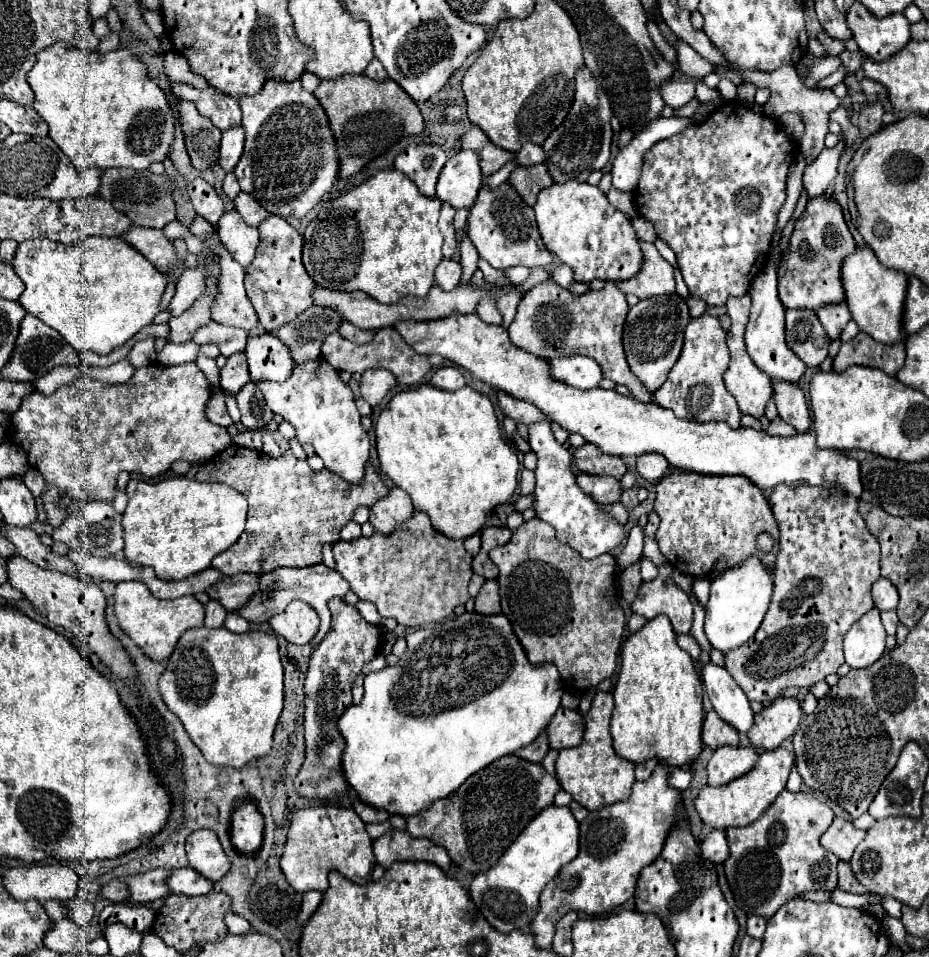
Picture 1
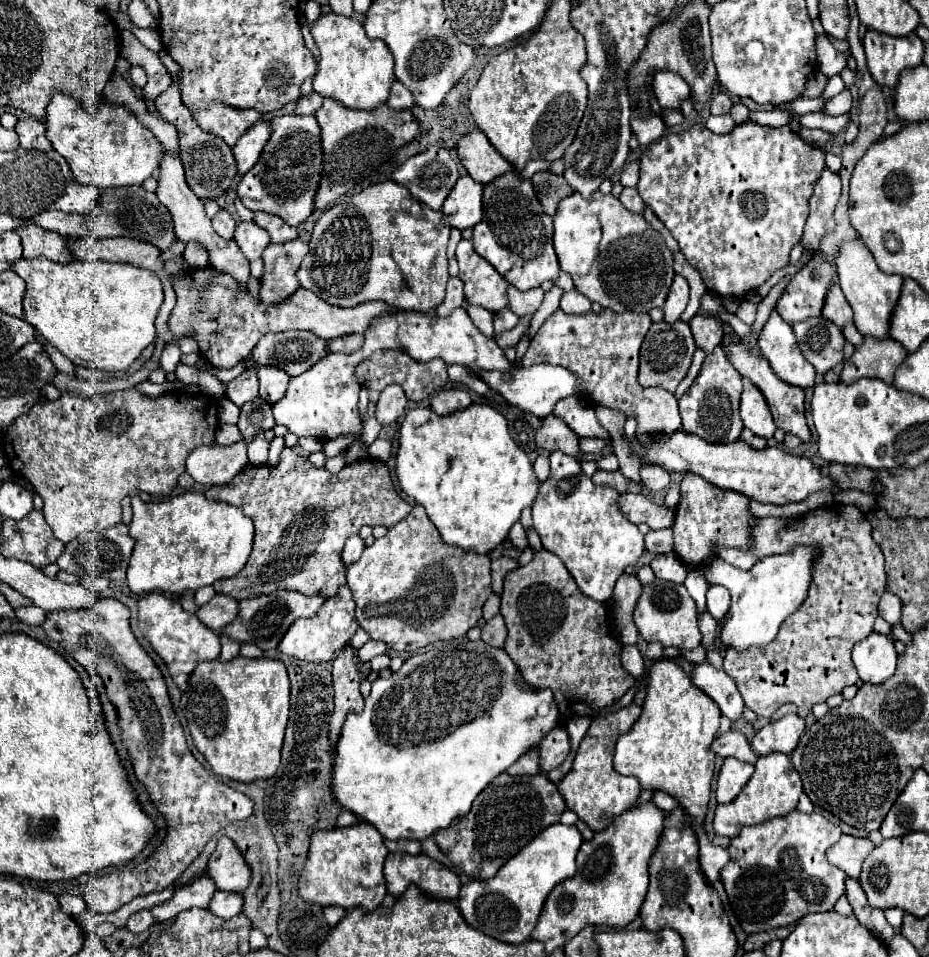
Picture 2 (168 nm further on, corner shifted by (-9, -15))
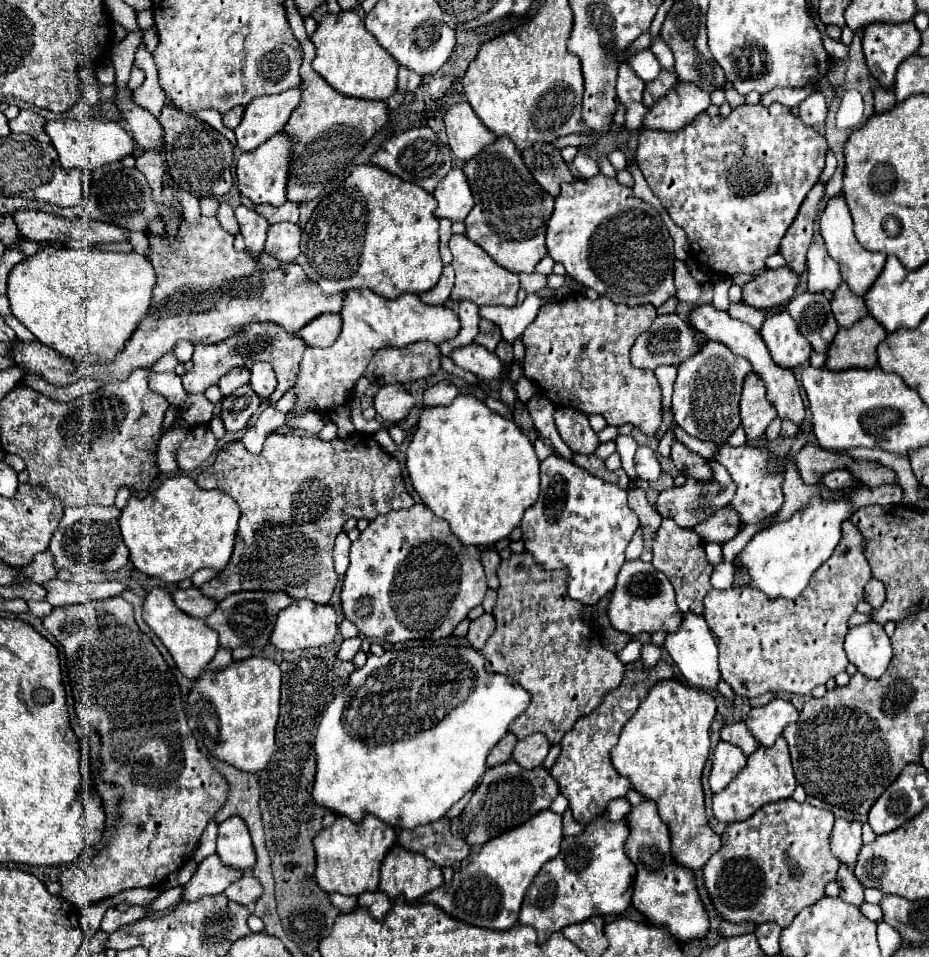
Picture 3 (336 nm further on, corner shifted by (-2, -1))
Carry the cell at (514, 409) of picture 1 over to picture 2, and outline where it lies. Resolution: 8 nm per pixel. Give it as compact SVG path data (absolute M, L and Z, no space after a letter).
M547 415L539 419L539 427L535 429L535 443L547 451L563 451L569 455L579 453L577 435L567 427L565 421L557 419L555 415Z

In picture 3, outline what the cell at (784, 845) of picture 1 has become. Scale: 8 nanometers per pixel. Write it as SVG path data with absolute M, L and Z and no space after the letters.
M782 799L758 809L750 819L730 823L722 835L722 847L704 865L704 885L712 899L716 913L726 921L774 921L780 927L788 927L794 917L824 897L826 883L836 879L840 861L830 851L830 831L834 827L834 815L826 809L812 807L810 803L796 803L794 799Z

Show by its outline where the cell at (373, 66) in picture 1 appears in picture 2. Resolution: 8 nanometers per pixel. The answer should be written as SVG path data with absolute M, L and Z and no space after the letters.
M397 79L391 83L391 91L389 91L389 99L387 105L391 109L411 109L413 107L413 95L407 87L403 87Z

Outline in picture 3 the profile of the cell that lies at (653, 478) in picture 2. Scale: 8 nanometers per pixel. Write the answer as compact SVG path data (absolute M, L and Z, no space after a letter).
M638 447L636 451L636 457L634 457L634 463L636 463L636 471L638 471L638 477L644 479L644 481L656 481L662 473L660 469L660 463L658 463L658 457L656 453L650 449L650 447Z

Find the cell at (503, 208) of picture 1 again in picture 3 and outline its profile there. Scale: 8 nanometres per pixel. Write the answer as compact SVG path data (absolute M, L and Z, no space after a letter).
M498 137L492 145L482 149L482 153L474 155L464 165L464 175L468 179L468 185L474 195L474 209L466 217L466 237L480 245L498 265L502 265L508 271L514 273L532 273L536 263L546 255L546 221L552 215L554 209L554 197L548 195L532 177L532 173L526 169L520 151L514 147L514 143L508 137Z

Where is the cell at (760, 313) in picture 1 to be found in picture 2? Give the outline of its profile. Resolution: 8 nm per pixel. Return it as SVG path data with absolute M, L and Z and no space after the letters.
M777 309L771 311L759 335L759 351L785 383L801 389L811 389L815 385L815 369L801 355L791 325L777 315Z

